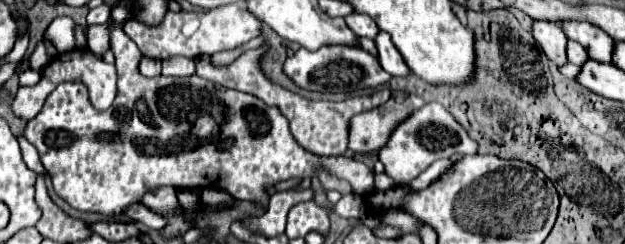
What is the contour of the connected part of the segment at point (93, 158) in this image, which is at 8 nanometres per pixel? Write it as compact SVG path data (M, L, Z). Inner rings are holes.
M110 20L110 24L112 24L112 34L110 34L110 36L112 36L112 42L110 42L110 46L116 48L116 70L118 70L118 94L116 94L114 104L112 104L108 110L104 110L104 112L96 112L96 110L90 106L90 102L88 102L88 92L86 92L86 88L84 88L80 82L64 82L64 84L60 84L60 86L46 98L46 104L44 104L44 108L40 110L40 114L38 114L36 118L32 118L32 120L26 124L26 130L24 130L24 132L26 132L26 140L36 146L36 150L38 150L38 154L40 154L40 162L44 164L46 172L48 172L50 178L52 178L54 192L56 192L60 198L64 198L72 208L76 208L76 210L80 210L80 212L100 212L100 214L106 214L106 216L110 216L110 218L120 218L128 206L140 204L140 202L142 202L142 196L144 196L146 192L150 192L150 190L154 190L154 188L172 186L172 188L176 188L176 190L178 190L178 188L180 188L180 190L202 190L202 188L206 188L206 186L216 186L216 184L218 184L218 190L224 190L224 192L232 194L232 196L238 198L238 200L252 200L256 205L266 209L270 198L268 194L268 188L270 188L270 186L276 186L278 182L284 182L284 180L290 180L290 178L308 180L308 178L312 178L314 174L318 174L318 170L326 170L326 172L330 172L330 174L336 176L336 178L348 180L348 182L352 184L352 188L354 188L356 194L362 194L366 188L374 186L374 172L372 172L366 164L362 164L362 162L358 162L358 160L354 160L354 158L346 158L346 156L318 156L318 154L308 152L306 148L302 148L302 146L292 138L292 134L290 134L290 130L288 130L288 120L280 114L280 110L276 110L276 108L272 108L272 106L266 106L264 102L260 102L260 98L256 98L256 96L252 96L252 94L244 94L244 92L230 90L230 88L218 88L214 82L208 82L206 78L200 78L200 76L196 76L196 74L184 76L184 78L176 78L176 76L146 78L146 76L142 76L142 74L138 72L138 46L124 34L122 24L112 22L112 20ZM184 134L190 134L190 136L196 134L196 136L198 136L196 148L192 148L192 150L186 148L186 140L188 140L188 138L184 138Z

